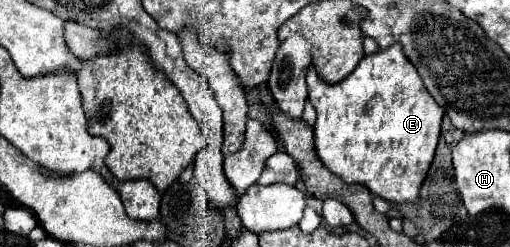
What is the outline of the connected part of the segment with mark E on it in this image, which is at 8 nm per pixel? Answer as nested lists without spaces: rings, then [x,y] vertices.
[[[394,43],[388,49],[380,49],[380,53],[366,55],[356,65],[356,69],[338,83],[326,83],[310,65],[306,81],[308,99],[318,113],[314,123],[314,143],[322,163],[326,163],[328,169],[344,177],[348,183],[364,183],[374,195],[390,203],[416,201],[424,175],[432,163],[434,149],[438,145],[444,109],[432,99],[416,67],[402,53],[402,47]]]

